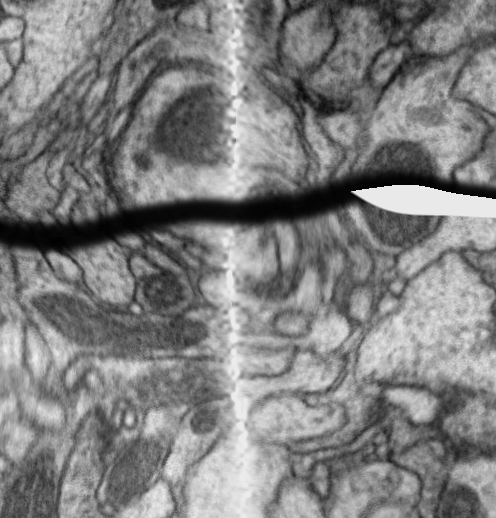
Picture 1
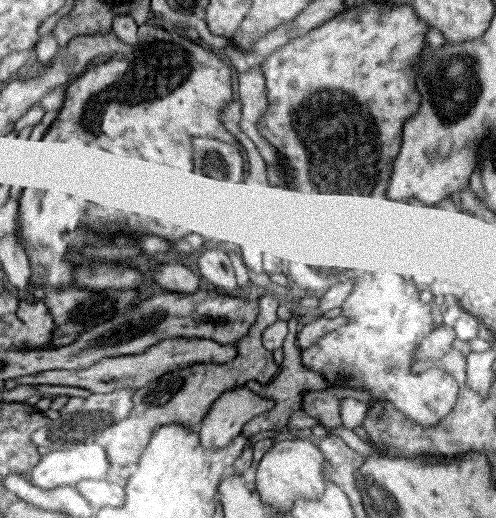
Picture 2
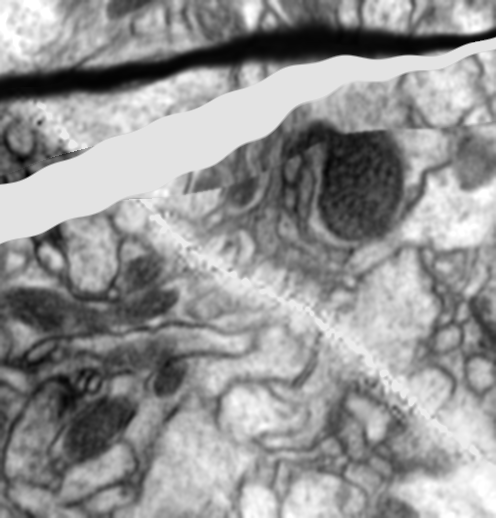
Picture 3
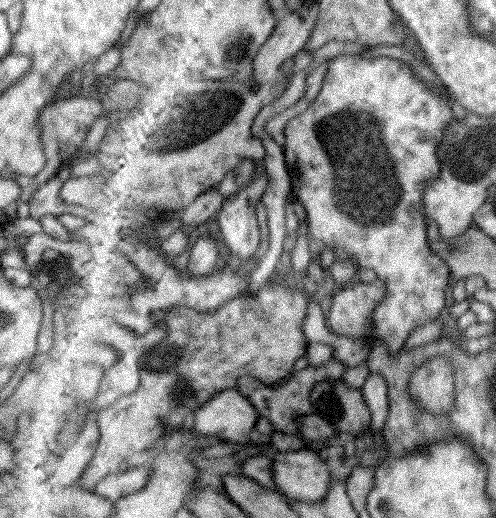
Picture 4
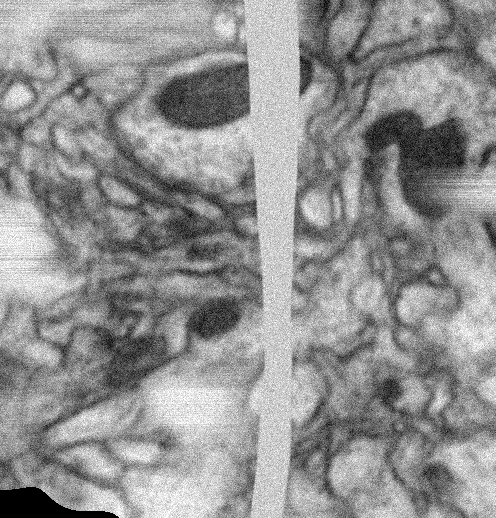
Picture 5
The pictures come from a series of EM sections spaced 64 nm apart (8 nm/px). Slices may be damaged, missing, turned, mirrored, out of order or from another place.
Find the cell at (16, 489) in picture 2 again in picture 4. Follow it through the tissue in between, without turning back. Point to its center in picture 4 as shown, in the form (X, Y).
(69, 503)

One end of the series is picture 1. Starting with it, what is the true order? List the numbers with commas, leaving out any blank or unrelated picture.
1, 3, 2, 5, 4

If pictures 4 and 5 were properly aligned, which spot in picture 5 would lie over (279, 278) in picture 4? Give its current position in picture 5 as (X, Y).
(350, 250)

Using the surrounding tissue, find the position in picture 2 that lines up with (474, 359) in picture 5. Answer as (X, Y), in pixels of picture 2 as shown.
(378, 363)

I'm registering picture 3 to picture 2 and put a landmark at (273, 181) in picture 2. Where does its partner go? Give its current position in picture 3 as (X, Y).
(285, 203)

